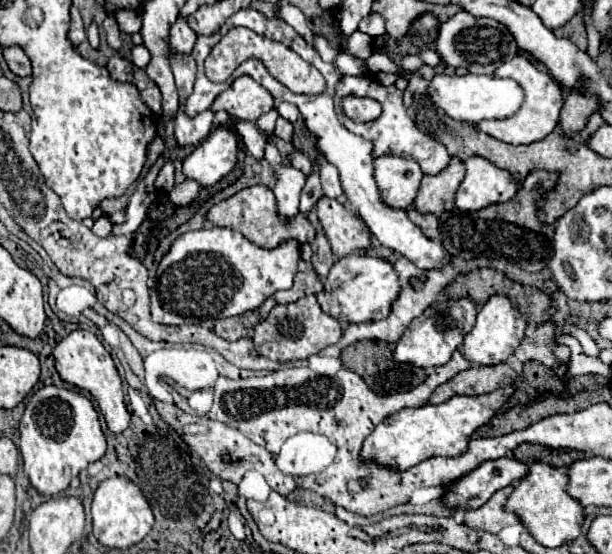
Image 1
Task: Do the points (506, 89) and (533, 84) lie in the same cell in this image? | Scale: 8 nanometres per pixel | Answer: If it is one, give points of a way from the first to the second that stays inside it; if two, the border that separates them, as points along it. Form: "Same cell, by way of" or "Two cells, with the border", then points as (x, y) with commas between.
Two cells, with the border (483, 121), (511, 118), (520, 110), (525, 100), (524, 89), (523, 86), (520, 86), (519, 82), (516, 82), (513, 78), (498, 78), (494, 75)

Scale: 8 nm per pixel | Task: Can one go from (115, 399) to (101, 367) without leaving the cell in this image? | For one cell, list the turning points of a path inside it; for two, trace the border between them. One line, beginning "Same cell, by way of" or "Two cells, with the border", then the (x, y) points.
Same cell, by way of (105, 383)

